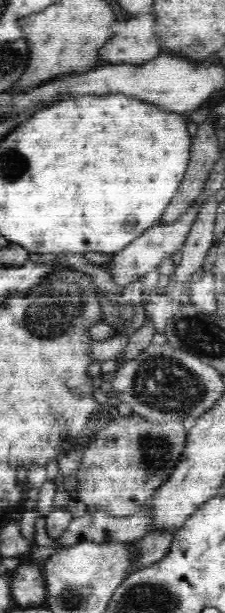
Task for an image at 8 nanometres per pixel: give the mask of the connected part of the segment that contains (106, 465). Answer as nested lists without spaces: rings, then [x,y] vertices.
[[[138,413],[111,418],[109,424],[98,432],[84,450],[80,467],[75,475],[78,480],[76,486],[78,500],[84,502],[89,511],[105,511],[111,516],[129,516],[139,512],[149,503],[152,496],[157,494],[158,488],[170,478],[171,471],[181,462],[189,434],[182,423],[175,420],[155,423],[139,416]]]

